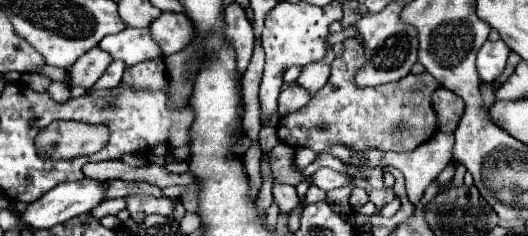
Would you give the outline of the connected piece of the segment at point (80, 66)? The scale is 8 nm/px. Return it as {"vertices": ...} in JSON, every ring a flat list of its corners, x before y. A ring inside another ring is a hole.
{"vertices":[[93,48,85,52,73,66,67,68,65,84,69,88,83,86,85,90,89,90,101,78,101,74,107,70,109,64,111,64,109,54,101,52,101,48]]}

